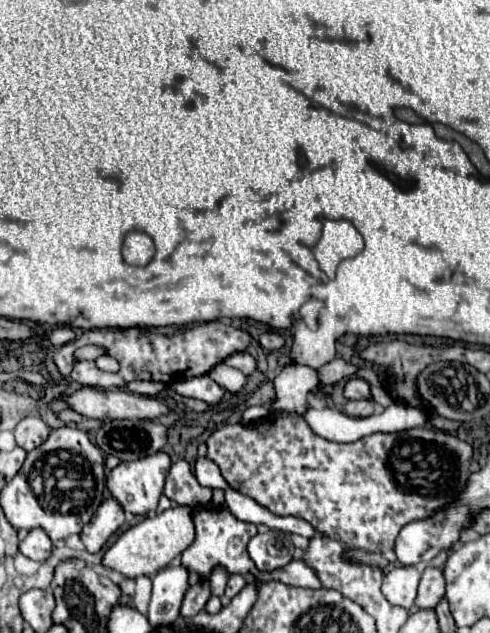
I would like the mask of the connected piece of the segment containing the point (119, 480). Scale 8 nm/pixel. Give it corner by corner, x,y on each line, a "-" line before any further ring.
156,452
148,458
140,458
140,460
132,460
132,462
120,462
108,474
106,486
124,510
128,510
132,514
146,516
150,510
156,510
156,506
158,506
158,500
164,492
164,478
166,478
170,466
172,466
170,456
164,452

